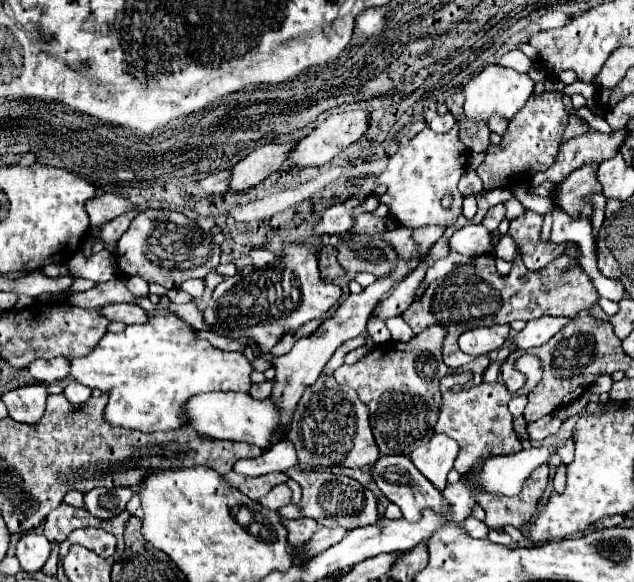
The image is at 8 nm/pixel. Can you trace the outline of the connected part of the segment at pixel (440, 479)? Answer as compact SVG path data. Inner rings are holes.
M434 433L432 439L410 453L412 463L416 469L428 477L440 491L446 487L446 475L454 465L458 455L458 443L442 433Z

